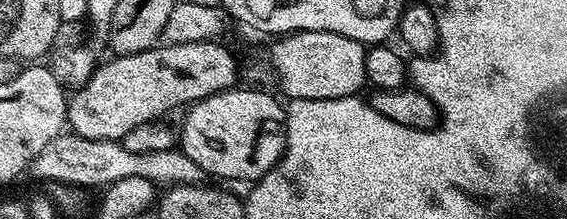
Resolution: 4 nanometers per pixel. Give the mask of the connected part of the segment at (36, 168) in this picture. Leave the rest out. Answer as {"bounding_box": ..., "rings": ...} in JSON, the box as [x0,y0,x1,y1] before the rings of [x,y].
{"bounding_box":[30,134,205,190],"rings":[[[61,134],[52,139],[38,158],[30,165],[31,175],[36,175],[40,182],[56,181],[58,183],[77,184],[91,190],[100,190],[105,186],[118,182],[122,178],[146,178],[154,186],[175,186],[177,184],[199,184],[205,179],[202,171],[186,154],[179,150],[162,150],[161,152],[131,152],[126,150],[123,143],[114,140],[91,140],[75,134]]]}

